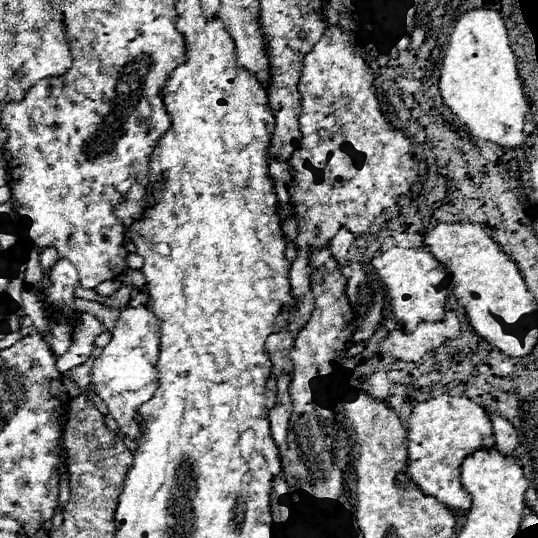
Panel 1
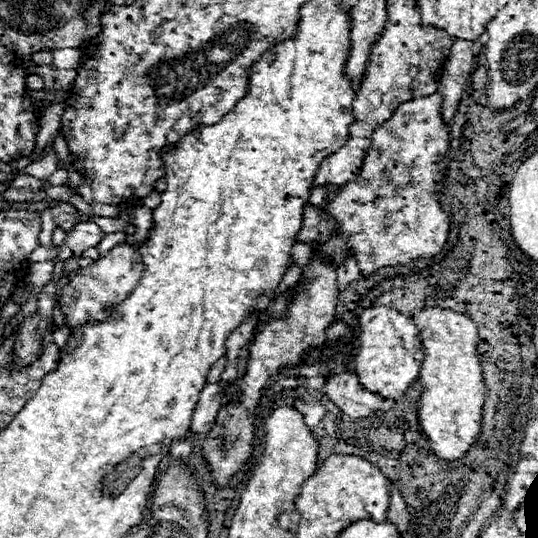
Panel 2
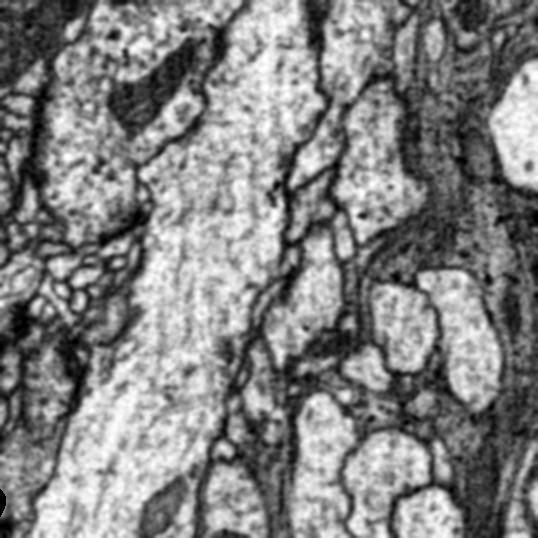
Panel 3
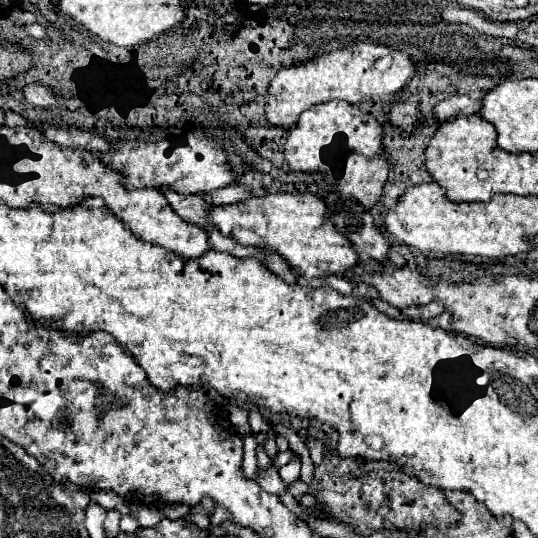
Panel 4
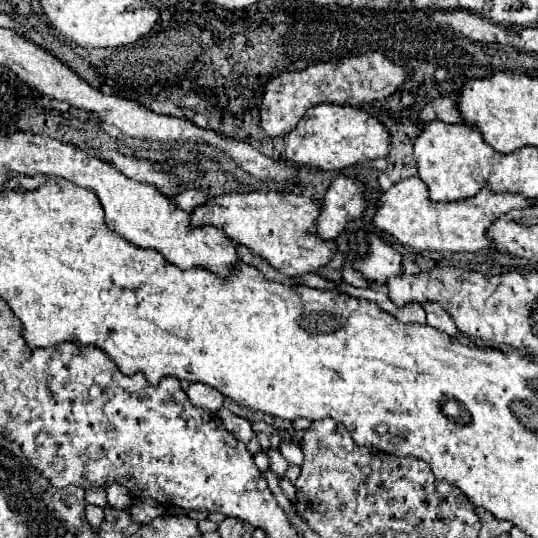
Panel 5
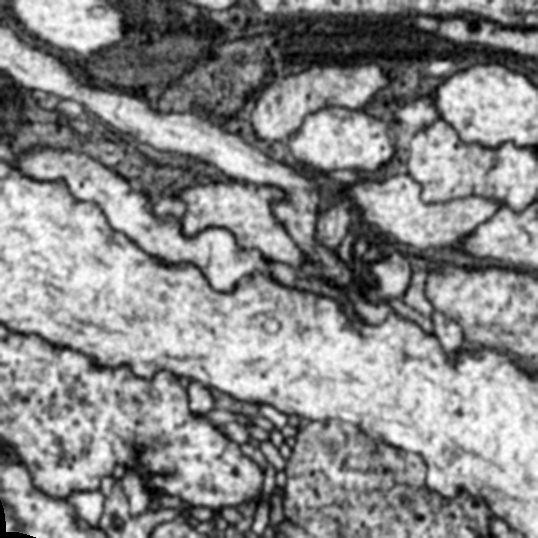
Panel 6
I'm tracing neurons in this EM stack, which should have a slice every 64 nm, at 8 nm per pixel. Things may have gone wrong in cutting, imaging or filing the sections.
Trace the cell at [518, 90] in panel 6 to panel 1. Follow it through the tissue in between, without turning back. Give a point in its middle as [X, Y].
[490, 537]

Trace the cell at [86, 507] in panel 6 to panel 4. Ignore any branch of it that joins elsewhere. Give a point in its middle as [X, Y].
[95, 516]

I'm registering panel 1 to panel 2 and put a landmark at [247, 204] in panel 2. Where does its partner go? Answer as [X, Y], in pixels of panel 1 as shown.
[219, 223]

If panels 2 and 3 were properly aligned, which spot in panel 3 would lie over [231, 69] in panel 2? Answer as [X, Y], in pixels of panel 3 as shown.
[191, 82]

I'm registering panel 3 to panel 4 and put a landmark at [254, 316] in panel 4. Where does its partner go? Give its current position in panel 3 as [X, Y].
[222, 256]

